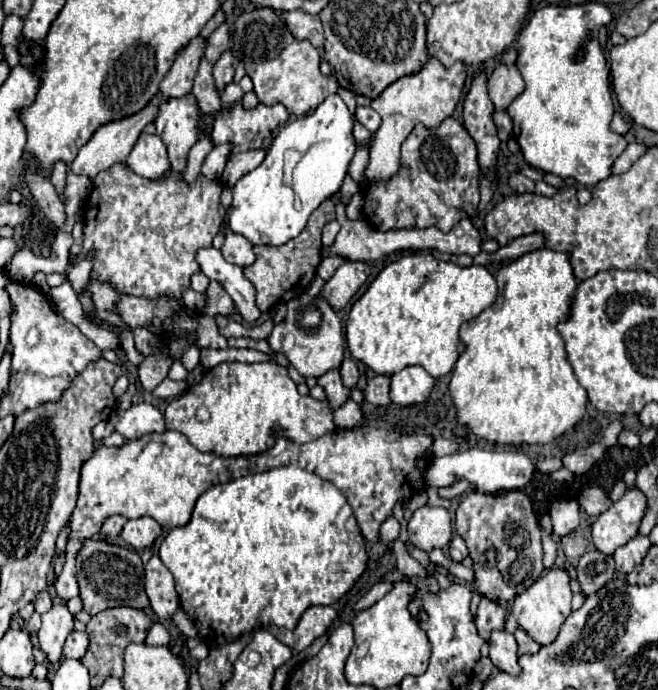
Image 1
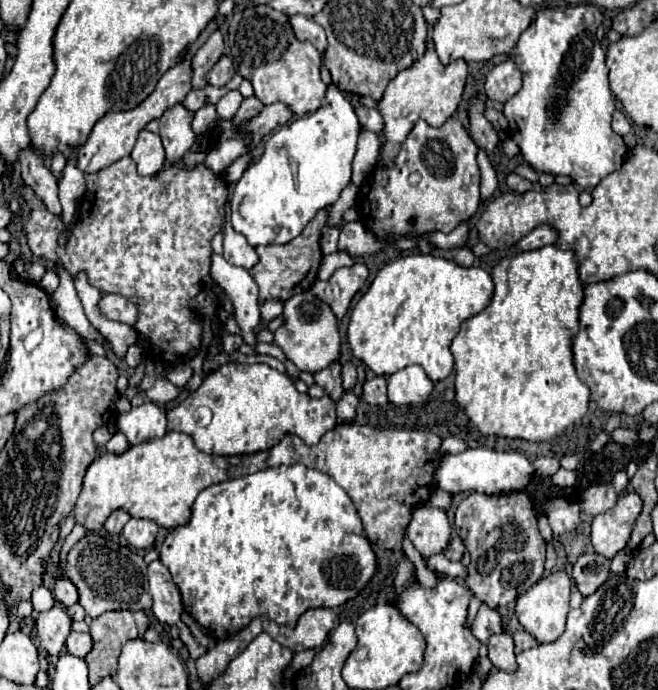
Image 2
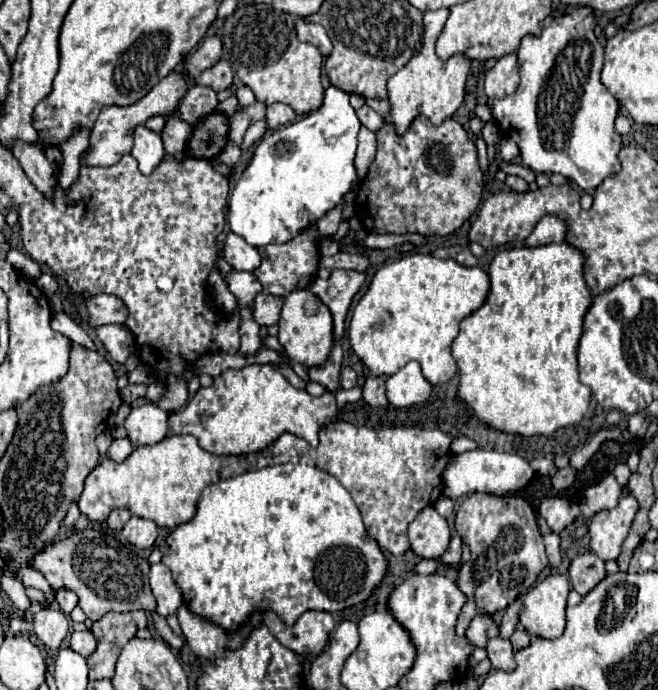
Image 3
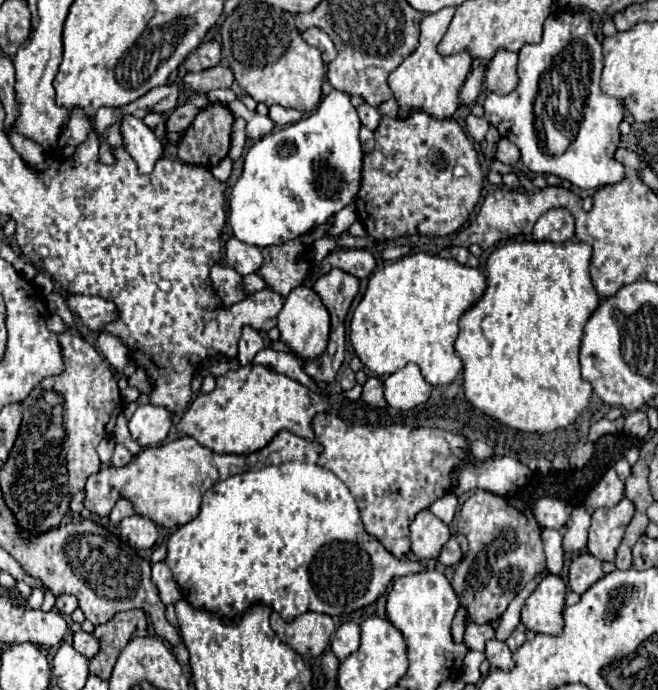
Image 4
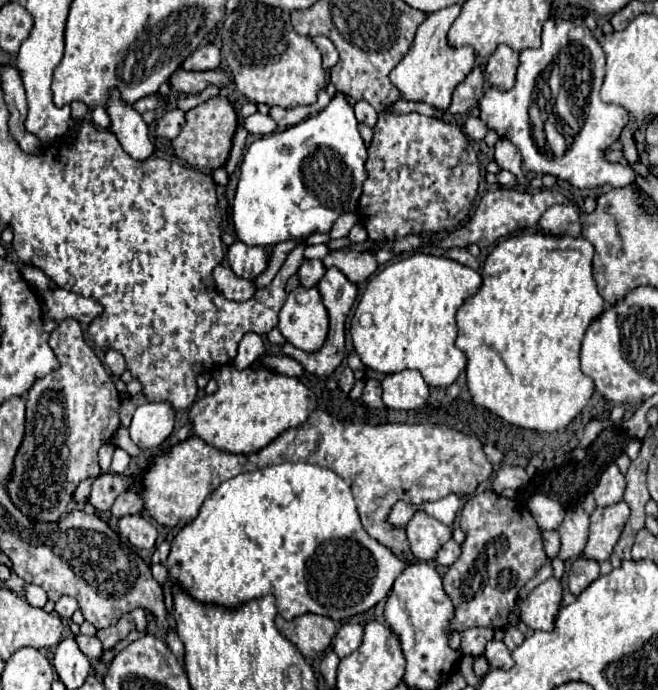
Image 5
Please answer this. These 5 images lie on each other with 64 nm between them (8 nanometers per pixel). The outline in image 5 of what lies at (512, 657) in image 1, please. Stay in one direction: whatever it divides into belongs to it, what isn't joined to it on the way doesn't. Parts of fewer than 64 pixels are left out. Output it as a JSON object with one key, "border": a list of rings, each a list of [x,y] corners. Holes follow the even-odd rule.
{"border":[[[490,640],[486,644],[486,652],[484,652],[486,660],[490,662],[490,668],[502,668],[502,670],[510,670],[514,666],[514,660],[510,656],[510,650],[506,648],[504,642],[498,640]]]}

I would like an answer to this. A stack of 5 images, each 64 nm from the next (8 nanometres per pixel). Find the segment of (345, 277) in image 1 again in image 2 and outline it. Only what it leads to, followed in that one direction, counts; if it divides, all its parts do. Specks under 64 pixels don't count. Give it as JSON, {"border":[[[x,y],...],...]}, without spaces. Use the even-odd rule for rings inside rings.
{"border":[[[356,262],[352,266],[338,268],[332,274],[332,278],[326,280],[326,282],[318,280],[312,286],[310,292],[316,294],[320,300],[324,300],[332,308],[332,312],[336,314],[336,318],[340,320],[346,314],[346,310],[348,310],[354,294],[364,286],[366,278],[368,278],[366,264],[364,262]]]}

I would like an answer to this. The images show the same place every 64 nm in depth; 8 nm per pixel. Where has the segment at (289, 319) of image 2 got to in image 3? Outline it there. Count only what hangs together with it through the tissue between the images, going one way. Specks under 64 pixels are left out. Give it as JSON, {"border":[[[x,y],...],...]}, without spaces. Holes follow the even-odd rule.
{"border":[[[294,290],[286,300],[278,322],[278,340],[290,358],[292,364],[302,364],[306,368],[320,366],[324,360],[328,360],[332,348],[334,348],[334,330],[332,330],[332,314],[326,304],[318,296],[314,296],[310,290]]]}

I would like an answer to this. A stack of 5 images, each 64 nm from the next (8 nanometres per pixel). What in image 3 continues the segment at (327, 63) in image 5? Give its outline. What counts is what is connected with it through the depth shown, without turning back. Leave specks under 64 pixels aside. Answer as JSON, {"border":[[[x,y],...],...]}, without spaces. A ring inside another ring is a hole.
{"border":[[[296,18],[296,34],[298,34],[298,40],[300,42],[314,44],[324,58],[332,52],[332,42],[330,42],[326,30],[320,24],[308,22],[304,18]]]}

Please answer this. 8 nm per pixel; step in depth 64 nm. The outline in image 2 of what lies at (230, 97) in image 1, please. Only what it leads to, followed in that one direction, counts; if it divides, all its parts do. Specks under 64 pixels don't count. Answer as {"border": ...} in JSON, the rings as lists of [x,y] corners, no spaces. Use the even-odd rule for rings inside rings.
{"border":[[[230,90],[230,92],[228,92],[226,96],[222,96],[220,102],[216,104],[218,116],[220,116],[220,118],[226,118],[226,120],[234,118],[236,110],[240,108],[240,102],[242,102],[242,94],[240,94],[240,90]]]}

